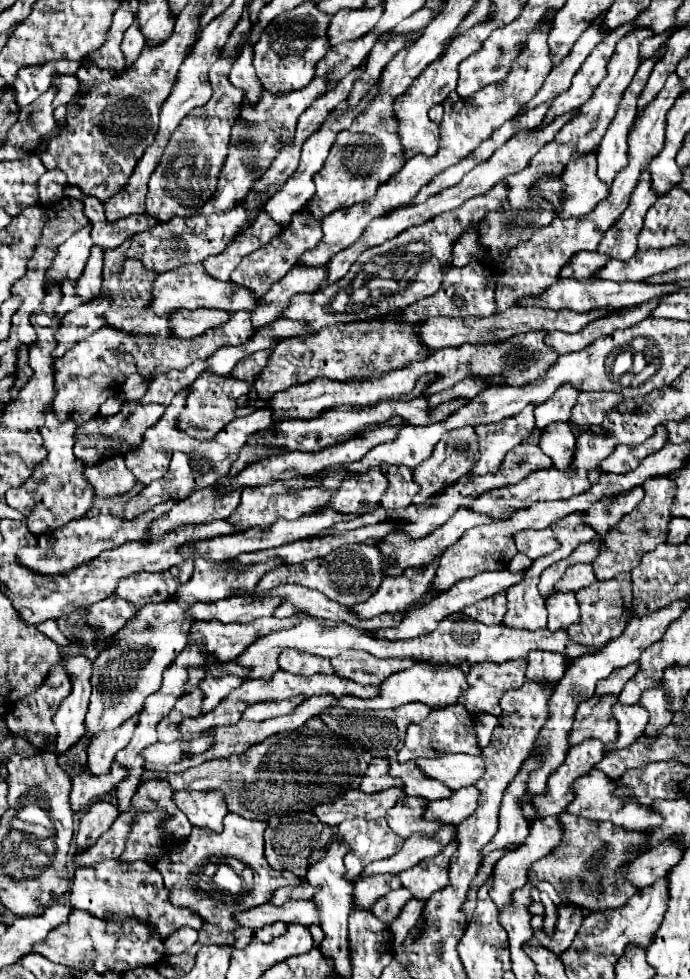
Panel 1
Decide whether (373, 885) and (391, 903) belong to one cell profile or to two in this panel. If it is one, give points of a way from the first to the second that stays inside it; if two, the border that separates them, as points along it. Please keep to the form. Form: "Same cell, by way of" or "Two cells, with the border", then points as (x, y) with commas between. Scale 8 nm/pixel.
Two cells, with the border (371, 911), (372, 906), (382, 896), (385, 896), (388, 892), (397, 890), (401, 887)

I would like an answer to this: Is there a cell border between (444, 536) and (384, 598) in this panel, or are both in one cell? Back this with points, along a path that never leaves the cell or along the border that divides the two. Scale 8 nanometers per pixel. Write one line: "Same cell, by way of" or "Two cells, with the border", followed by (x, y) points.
Two cells, with the border (385, 575), (396, 577), (403, 574), (404, 570), (409, 567), (427, 566), (440, 556)

